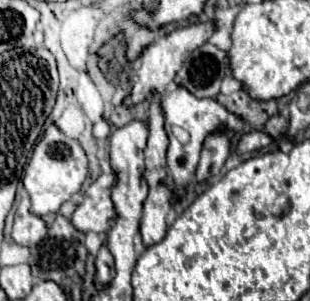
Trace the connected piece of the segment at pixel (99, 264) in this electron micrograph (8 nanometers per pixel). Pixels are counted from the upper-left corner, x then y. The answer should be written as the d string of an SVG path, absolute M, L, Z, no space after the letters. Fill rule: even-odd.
M101 245L97 257L95 257L95 267L97 267L97 281L101 285L107 285L115 277L115 265L113 265L113 255L107 245Z

